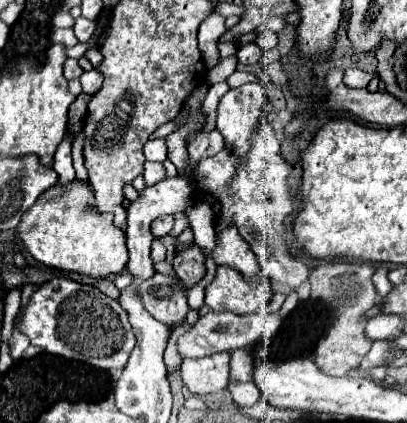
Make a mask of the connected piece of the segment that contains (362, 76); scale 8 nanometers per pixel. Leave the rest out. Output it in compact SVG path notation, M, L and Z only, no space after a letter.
M347 69L345 71L345 77L343 77L343 83L347 85L347 87L367 87L367 83L369 83L369 79L371 79L373 75L369 75L369 73L365 73L365 71L361 71L361 69Z

